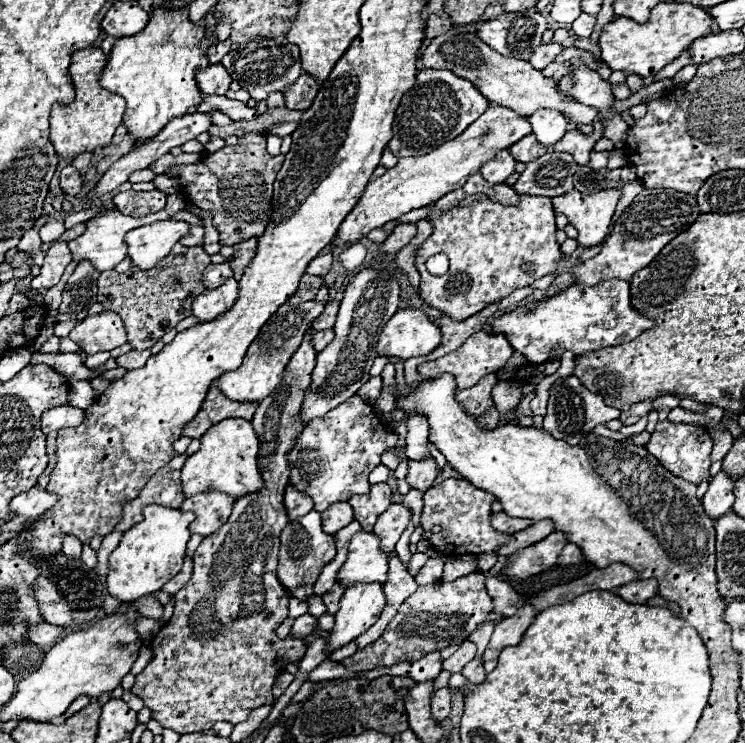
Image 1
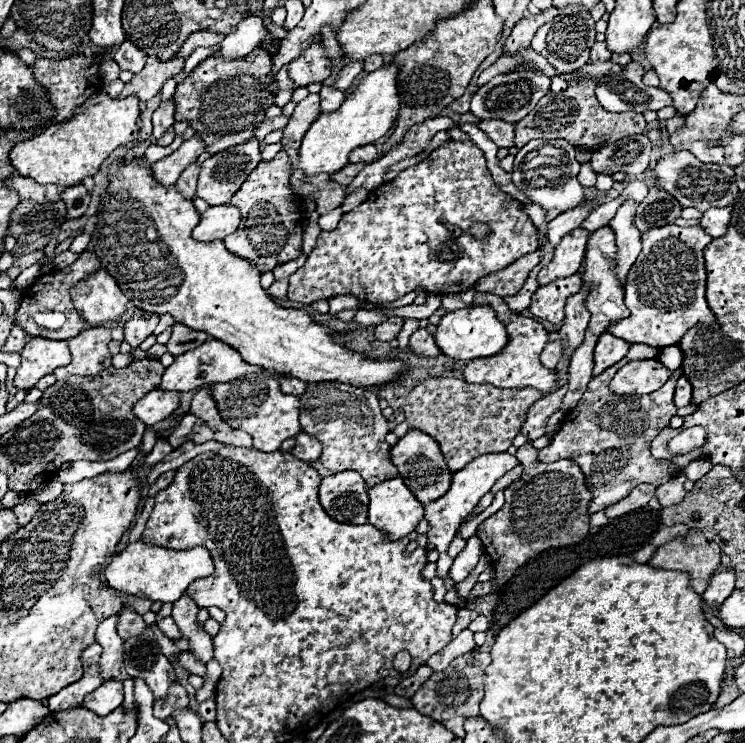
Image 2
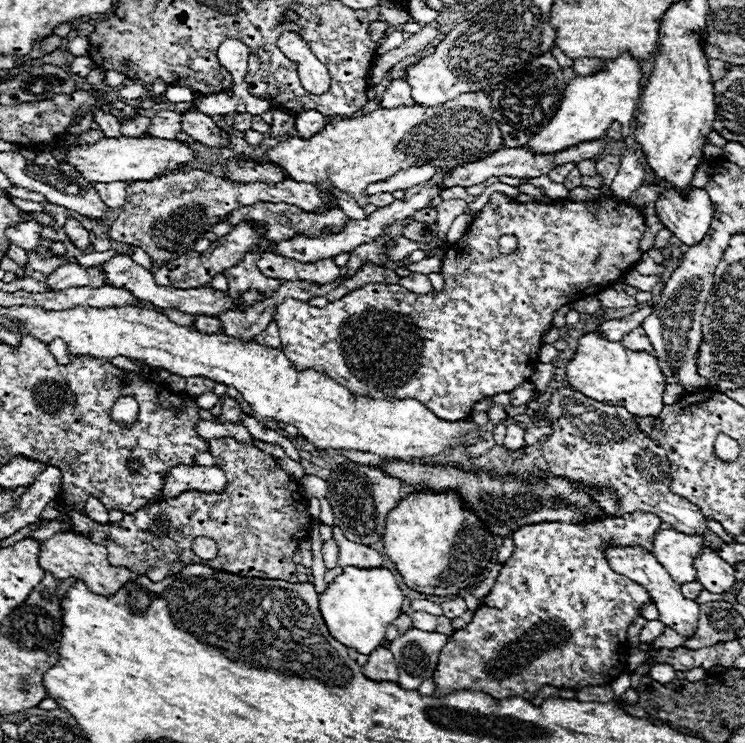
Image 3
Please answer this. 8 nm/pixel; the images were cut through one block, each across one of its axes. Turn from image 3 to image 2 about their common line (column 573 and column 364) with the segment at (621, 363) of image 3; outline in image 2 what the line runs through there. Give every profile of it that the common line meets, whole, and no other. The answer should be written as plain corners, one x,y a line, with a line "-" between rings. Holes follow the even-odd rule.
144,160
114,162
110,168
110,186
106,188
100,206
98,222
92,232
92,250
100,258
102,270
116,278
128,300
146,312
172,314
176,322
220,338
238,350
248,364
262,366
270,372
288,374
304,382
344,382
358,388
372,390
378,384
394,380
402,372
400,360
368,360
358,352
346,350
342,340
330,338
330,330
312,322
304,310
282,308
270,300
270,294
260,286
260,272
256,266
230,254
224,242
196,242
190,234
200,222
192,202
188,202
174,186
162,186
152,178
150,166

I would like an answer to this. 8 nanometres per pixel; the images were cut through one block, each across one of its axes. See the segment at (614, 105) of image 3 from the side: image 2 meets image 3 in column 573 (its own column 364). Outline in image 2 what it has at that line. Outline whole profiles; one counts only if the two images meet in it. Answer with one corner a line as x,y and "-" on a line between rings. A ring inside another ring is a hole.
390,64
382,66
376,72
370,72
358,84
358,88
350,94
350,98
342,102
342,106
336,112
320,114
314,120
314,124
308,128
302,140
302,146
298,150
298,168
306,176
318,176
322,172
336,174
348,164
348,156
354,148
376,142
394,126
394,120
400,108
396,76
398,76
398,70
396,66
390,66

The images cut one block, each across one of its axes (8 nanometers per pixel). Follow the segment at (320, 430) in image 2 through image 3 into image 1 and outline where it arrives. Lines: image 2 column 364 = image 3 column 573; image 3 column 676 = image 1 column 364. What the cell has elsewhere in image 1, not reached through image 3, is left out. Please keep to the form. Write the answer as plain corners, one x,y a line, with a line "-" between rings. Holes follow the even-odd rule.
374,484
368,494
352,496
348,504
354,508
354,520
360,522
364,532
372,532
376,518
386,510
390,504
390,486
388,484

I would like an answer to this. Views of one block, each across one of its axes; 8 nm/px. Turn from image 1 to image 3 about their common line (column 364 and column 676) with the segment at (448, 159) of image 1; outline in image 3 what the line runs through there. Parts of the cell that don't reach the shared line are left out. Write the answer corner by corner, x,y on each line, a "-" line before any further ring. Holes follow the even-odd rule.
666,188
656,200
660,222
686,246
694,246
708,234
712,212
712,202
702,188
692,188
686,196
676,188

